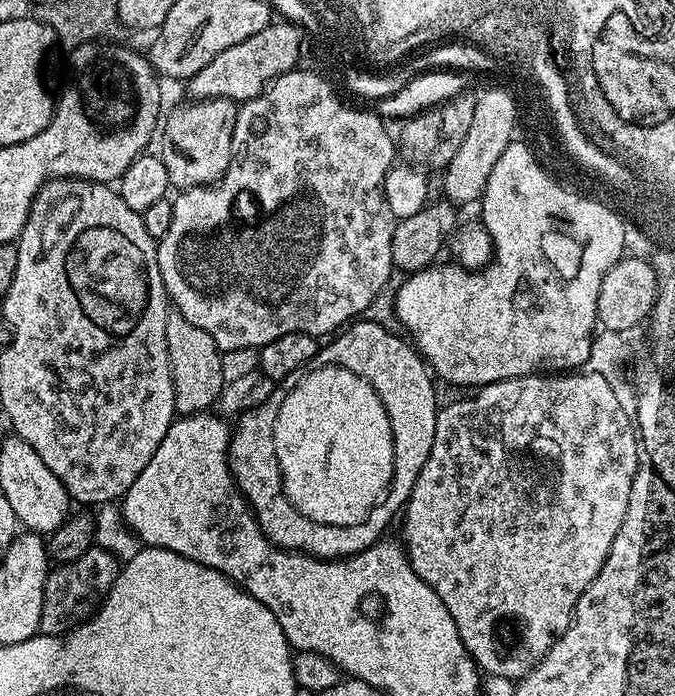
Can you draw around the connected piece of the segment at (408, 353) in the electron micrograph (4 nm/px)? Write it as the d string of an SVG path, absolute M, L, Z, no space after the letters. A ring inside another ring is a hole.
M360 318L349 323L339 334L327 341L328 345L317 351L315 363L340 364L346 370L354 370L382 398L386 414L390 418L390 430L394 438L394 470L388 493L369 510L364 520L350 526L330 526L311 520L302 526L302 544L308 546L304 555L318 556L322 560L334 560L356 556L372 544L381 543L384 531L392 519L408 503L408 495L414 490L414 482L430 458L430 446L434 446L434 422L438 411L436 388L432 385L433 373L425 359L403 335L395 336L391 327L375 324Z

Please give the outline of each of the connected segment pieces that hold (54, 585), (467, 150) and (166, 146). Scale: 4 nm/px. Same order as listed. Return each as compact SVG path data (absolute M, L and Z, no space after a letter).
M99 546L88 548L86 554L82 554L82 558L74 558L74 562L53 567L44 587L39 635L62 636L77 624L83 624L108 595L120 570L117 558Z
M485 87L483 91L484 93L476 96L474 119L470 122L470 131L466 133L466 142L458 146L458 154L454 154L454 158L442 172L443 195L457 206L475 205L484 195L490 170L494 170L494 162L502 158L502 150L506 150L508 143L514 138L515 132L512 131L516 126L518 128L516 104L508 89Z
M193 99L192 104L184 104L181 108L176 108L172 113L165 115L162 120L162 131L158 136L158 144L160 140L160 149L158 149L158 155L161 162L166 166L166 174L168 175L169 185L176 190L187 190L189 188L203 188L205 186L211 186L216 181L221 180L224 177L224 171L230 166L230 158L232 157L232 139L234 138L234 122L236 121L236 113L238 111L238 104L235 100L197 100Z

